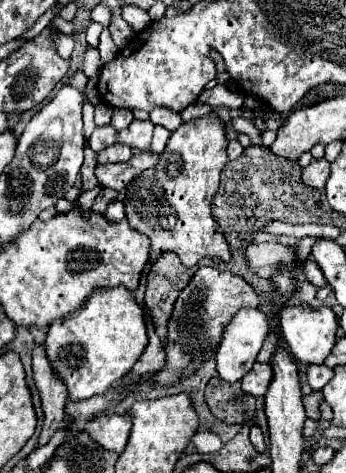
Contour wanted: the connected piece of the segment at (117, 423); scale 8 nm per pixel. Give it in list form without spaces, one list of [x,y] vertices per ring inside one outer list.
[[[99,413],[85,425],[85,431],[105,449],[121,453],[127,445],[129,431],[131,431],[131,415],[117,415],[117,413]]]

